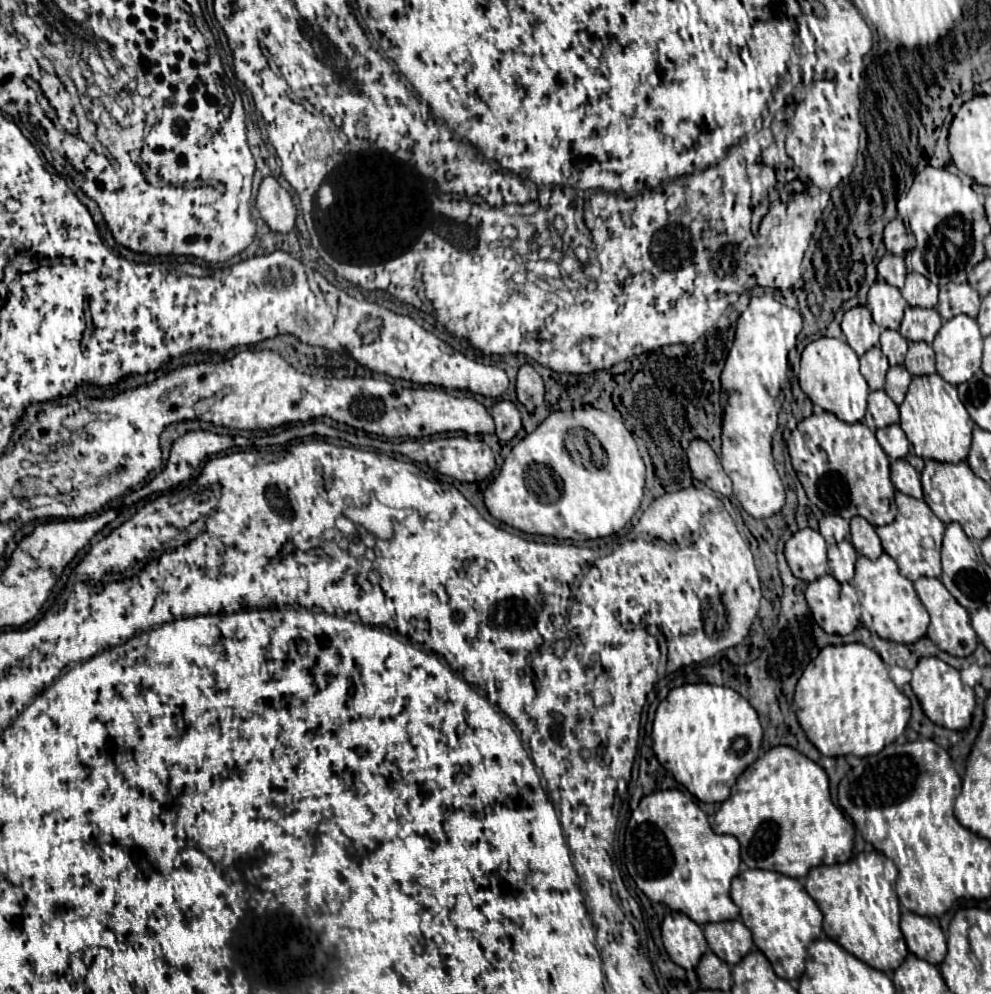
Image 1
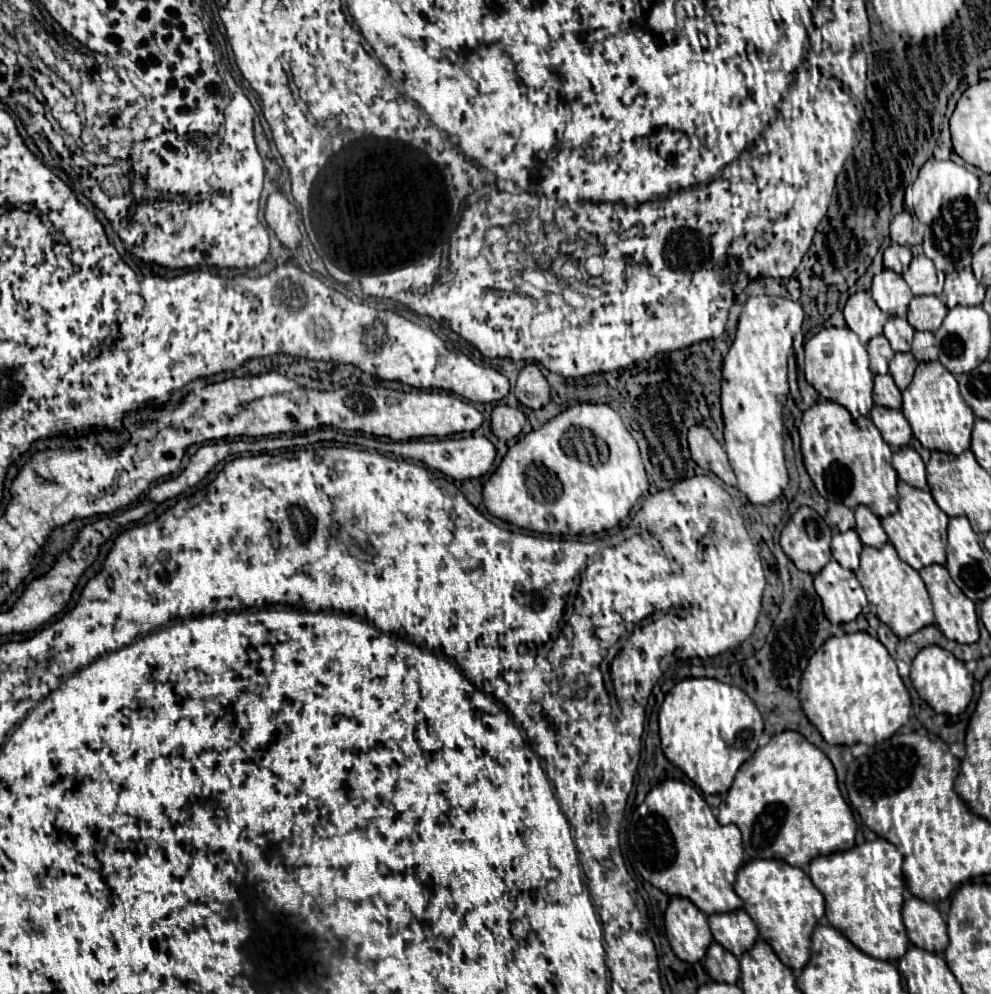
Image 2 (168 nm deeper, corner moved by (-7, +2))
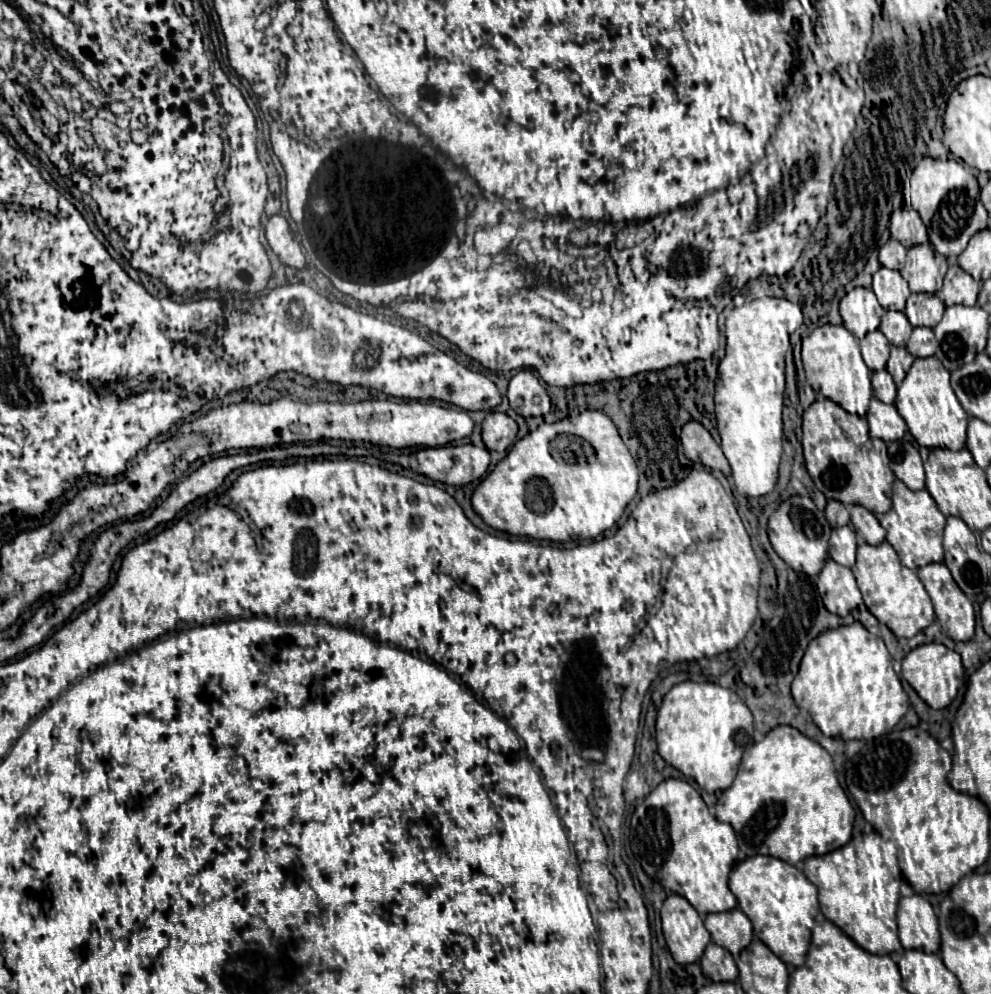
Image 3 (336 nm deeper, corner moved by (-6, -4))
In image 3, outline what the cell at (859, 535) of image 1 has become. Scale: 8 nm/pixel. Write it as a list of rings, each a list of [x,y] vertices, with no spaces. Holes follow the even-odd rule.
[[[852,506],[850,516],[852,516],[852,526],[854,526],[856,534],[864,542],[868,542],[872,546],[878,546],[884,542],[886,530],[880,526],[878,518],[872,512],[868,512],[866,508],[860,508],[860,506]]]

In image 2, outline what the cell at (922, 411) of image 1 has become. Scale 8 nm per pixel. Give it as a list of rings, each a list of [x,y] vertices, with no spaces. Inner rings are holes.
[[[921,362],[917,366],[913,382],[903,392],[901,412],[909,420],[913,436],[923,444],[923,448],[947,454],[961,454],[969,450],[975,414],[961,398],[955,376],[949,370],[945,370],[941,362]]]

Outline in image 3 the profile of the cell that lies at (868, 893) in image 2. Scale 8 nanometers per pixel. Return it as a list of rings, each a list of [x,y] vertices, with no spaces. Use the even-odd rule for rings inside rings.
[[[878,832],[856,836],[836,852],[810,856],[804,860],[802,872],[818,888],[820,912],[842,928],[856,944],[872,954],[890,954],[902,948],[896,930],[902,872],[894,842],[884,840]]]

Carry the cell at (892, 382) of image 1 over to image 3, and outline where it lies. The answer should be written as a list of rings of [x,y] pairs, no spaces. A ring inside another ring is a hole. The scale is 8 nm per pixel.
[[[892,346],[892,352],[890,352],[890,358],[888,358],[888,364],[886,364],[886,370],[892,374],[894,382],[900,384],[908,372],[908,368],[912,366],[914,362],[914,356],[906,350],[906,348],[896,348]]]

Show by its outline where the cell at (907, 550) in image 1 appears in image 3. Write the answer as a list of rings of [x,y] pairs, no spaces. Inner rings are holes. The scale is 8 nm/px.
[[[902,480],[892,482],[892,508],[886,514],[878,516],[880,524],[886,528],[886,540],[898,552],[904,566],[918,570],[930,562],[942,562],[942,532],[944,532],[944,514],[938,510],[934,498],[928,490],[910,490]]]

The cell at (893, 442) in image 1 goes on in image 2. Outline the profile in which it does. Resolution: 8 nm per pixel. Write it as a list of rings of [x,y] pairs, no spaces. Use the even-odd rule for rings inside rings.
[[[873,406],[871,410],[871,420],[873,424],[879,428],[883,440],[891,446],[891,448],[903,448],[909,444],[911,440],[911,426],[907,422],[907,418],[903,416],[903,412],[899,410],[887,410],[881,406]]]

